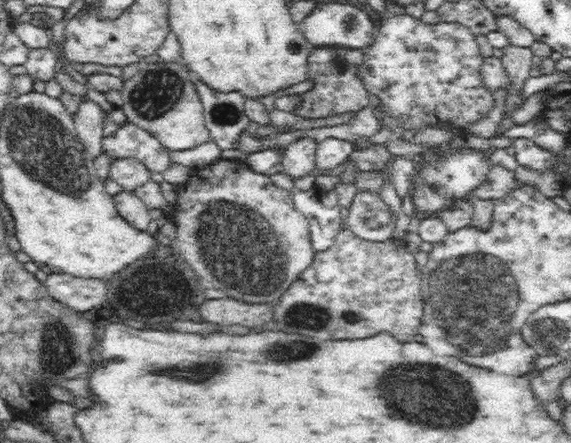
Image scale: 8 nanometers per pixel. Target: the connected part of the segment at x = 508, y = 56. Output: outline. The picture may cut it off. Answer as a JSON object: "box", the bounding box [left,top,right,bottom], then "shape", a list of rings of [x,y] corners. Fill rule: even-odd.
{"box":[500,45,533,135],"shape":[[[507,45],[503,47],[500,60],[504,65],[505,71],[511,80],[511,89],[508,89],[509,99],[506,103],[506,111],[503,116],[503,125],[501,126],[501,135],[505,129],[513,127],[514,122],[510,117],[514,110],[523,105],[525,100],[520,97],[521,90],[524,87],[524,82],[529,79],[533,66],[533,57],[531,47],[517,47],[516,45]]]}

